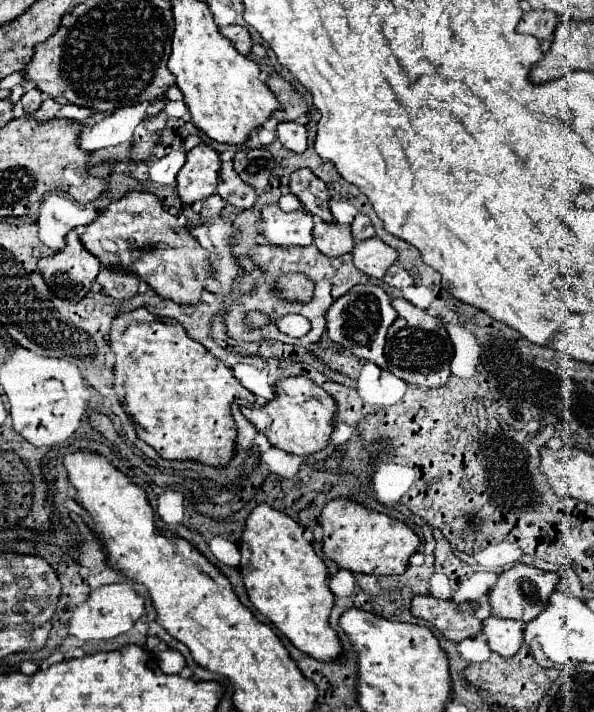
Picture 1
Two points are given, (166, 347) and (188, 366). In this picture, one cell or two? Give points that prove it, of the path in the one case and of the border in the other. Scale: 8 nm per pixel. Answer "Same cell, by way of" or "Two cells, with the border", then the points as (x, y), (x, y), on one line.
Same cell, by way of (178, 353)

